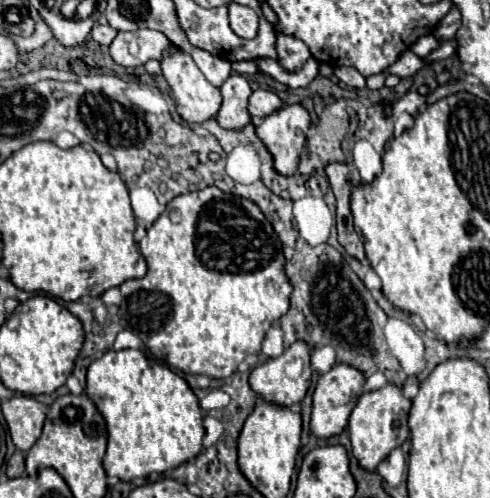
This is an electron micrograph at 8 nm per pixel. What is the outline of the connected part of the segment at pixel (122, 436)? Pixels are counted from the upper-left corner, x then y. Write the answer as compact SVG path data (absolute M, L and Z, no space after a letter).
M108 350L88 366L86 394L106 418L108 450L104 470L120 480L166 472L200 454L204 416L188 382L168 366L148 360L142 350Z

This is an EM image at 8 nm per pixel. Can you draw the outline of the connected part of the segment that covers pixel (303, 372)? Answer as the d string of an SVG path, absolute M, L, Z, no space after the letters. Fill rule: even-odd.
M296 340L294 344L290 344L278 358L270 358L264 364L256 366L250 374L250 386L254 392L258 392L264 400L270 400L274 404L284 404L284 406L292 406L302 402L302 398L306 396L308 388L310 388L310 380L312 380L312 366L310 366L310 344L304 340Z

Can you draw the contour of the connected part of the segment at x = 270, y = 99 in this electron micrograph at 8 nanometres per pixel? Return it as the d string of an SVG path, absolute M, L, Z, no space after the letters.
M254 90L250 100L248 100L248 112L254 116L254 118L264 118L268 114L272 114L276 108L282 106L282 100L270 92L270 90Z

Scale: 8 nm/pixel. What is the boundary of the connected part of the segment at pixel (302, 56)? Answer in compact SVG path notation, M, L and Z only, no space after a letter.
M278 36L276 50L280 56L280 64L290 72L302 68L304 62L312 56L310 48L302 40L296 40L292 36Z

